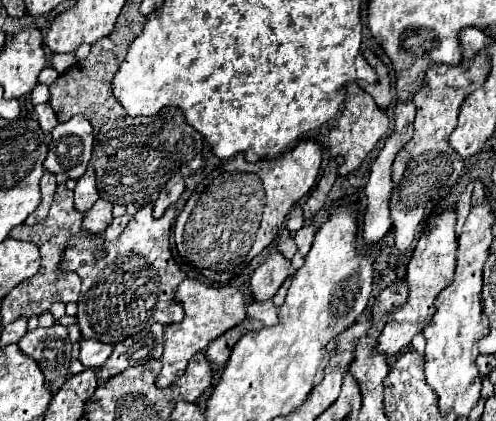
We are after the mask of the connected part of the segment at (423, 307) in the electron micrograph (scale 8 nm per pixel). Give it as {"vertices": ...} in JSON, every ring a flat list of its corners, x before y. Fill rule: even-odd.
{"vertices":[[445,210,439,214,433,222,431,230,425,230,415,246,415,252,407,264,407,286,409,286,409,298,403,306,395,308,393,314,389,314,387,324,377,340,377,350,385,356,399,354,405,346,411,344,413,336,423,332,423,328,429,324,433,312,435,312,435,298,437,294,453,282,455,272,455,252,457,252,457,238,455,238,455,212]]}

